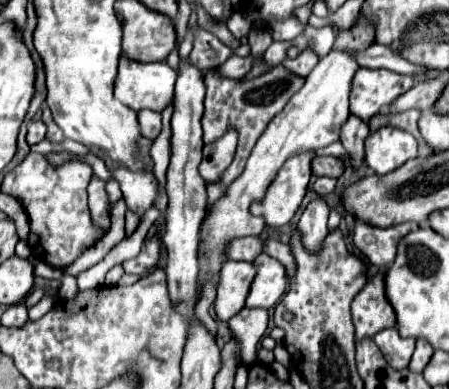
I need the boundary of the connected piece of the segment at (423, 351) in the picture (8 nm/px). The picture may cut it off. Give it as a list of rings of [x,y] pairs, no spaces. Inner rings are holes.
[[[417,339],[417,347],[415,347],[415,353],[413,353],[413,357],[411,357],[409,371],[421,373],[421,371],[423,371],[423,367],[429,363],[431,355],[433,355],[431,345],[429,345],[425,339]]]

